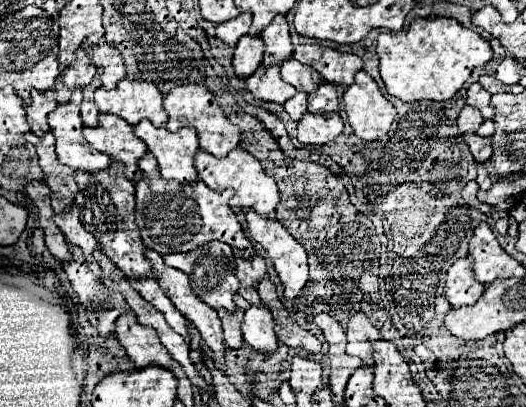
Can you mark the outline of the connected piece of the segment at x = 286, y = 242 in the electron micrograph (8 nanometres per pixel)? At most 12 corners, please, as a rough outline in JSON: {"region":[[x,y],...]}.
{"region":[[246,211],[248,233],[274,263],[284,297],[308,281],[306,249],[276,219]]}

